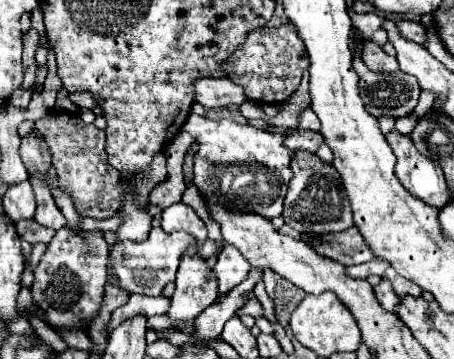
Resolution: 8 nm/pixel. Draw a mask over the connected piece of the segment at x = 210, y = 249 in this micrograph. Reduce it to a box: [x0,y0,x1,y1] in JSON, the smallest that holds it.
[196,238,224,260]

